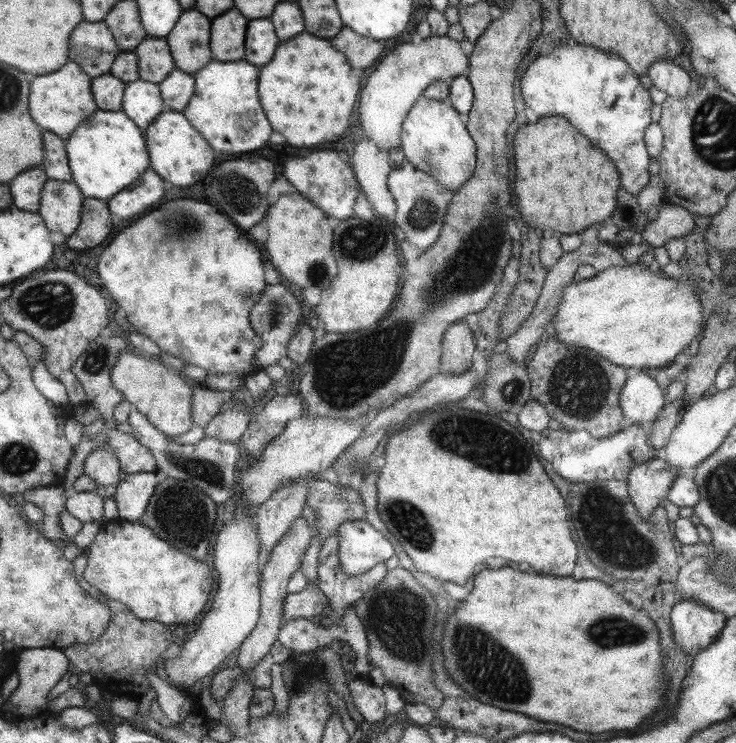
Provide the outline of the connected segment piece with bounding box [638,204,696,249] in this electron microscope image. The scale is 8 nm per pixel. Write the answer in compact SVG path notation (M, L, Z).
M663 204L659 207L656 219L647 222L640 240L645 241L653 249L663 247L673 238L685 238L695 229L693 215L681 206Z

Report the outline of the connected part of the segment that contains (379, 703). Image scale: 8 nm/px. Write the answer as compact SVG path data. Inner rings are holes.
M343 672L353 704L363 720L368 723L377 722L385 717L385 702L381 696L381 687L373 686L369 682L354 678L353 673Z

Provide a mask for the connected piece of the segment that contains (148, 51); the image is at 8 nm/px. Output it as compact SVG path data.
M145 38L133 52L138 58L139 79L144 81L159 84L176 68L170 47L164 38Z

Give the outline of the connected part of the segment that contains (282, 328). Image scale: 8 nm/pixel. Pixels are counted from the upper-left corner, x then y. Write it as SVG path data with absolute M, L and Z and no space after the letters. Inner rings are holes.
M271 284L262 290L262 294L255 303L255 308L251 307L250 324L255 324L255 332L259 332L259 336L263 336L263 340L267 340L267 344L262 344L262 347L258 348L253 356L253 360L259 368L277 364L277 360L281 356L285 356L285 348L290 344L291 334L297 328L299 318L301 318L299 303L285 286Z

